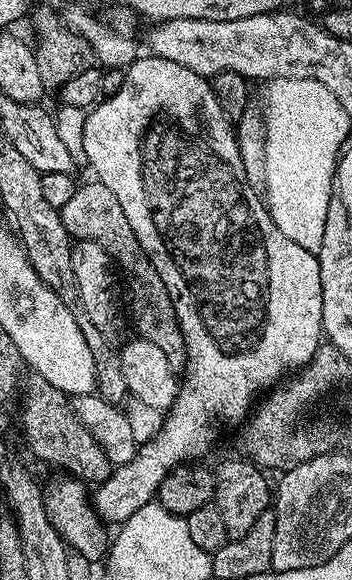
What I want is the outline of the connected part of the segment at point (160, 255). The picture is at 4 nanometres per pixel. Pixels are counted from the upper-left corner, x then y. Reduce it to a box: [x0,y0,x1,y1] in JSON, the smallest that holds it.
[80,55,324,526]

